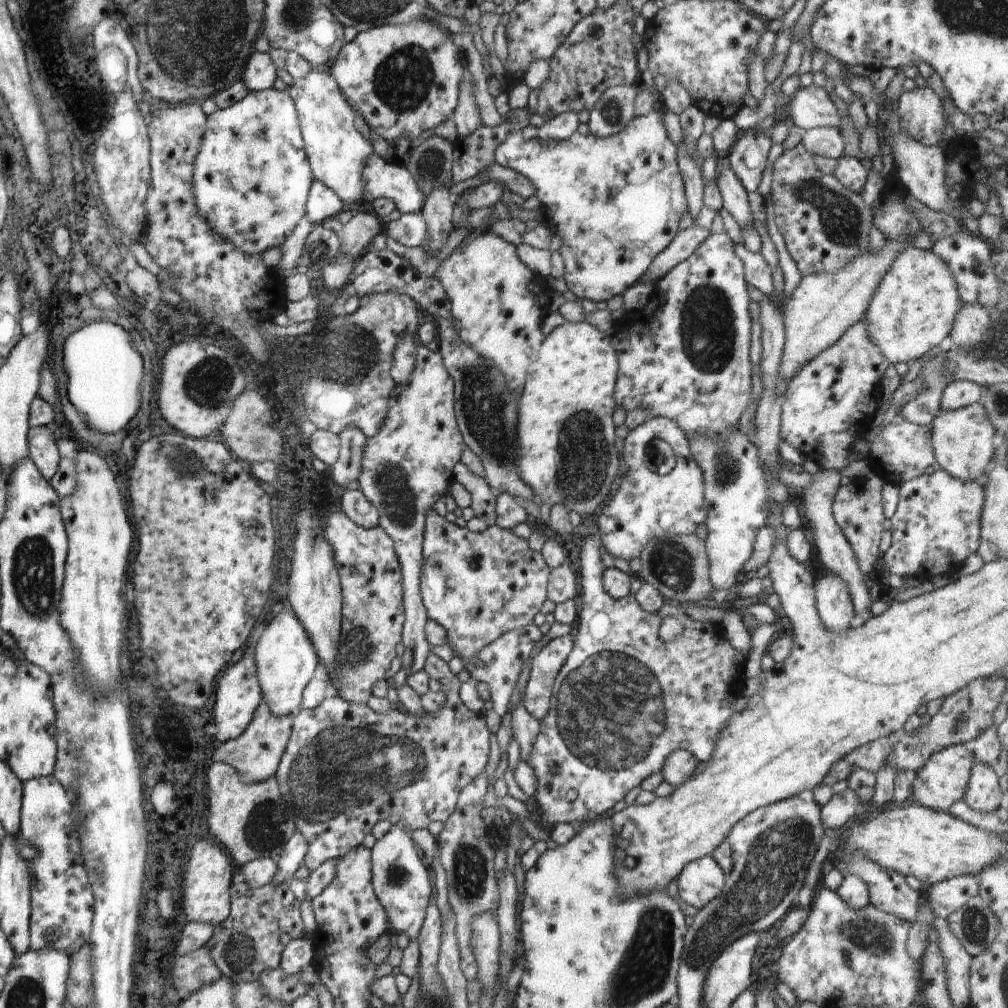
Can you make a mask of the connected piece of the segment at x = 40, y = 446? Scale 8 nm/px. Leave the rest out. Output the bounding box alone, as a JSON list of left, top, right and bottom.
[28,426,60,481]

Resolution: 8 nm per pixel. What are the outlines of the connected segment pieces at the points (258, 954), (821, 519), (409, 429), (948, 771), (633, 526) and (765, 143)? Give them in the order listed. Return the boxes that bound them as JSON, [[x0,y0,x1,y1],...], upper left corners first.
[[206,865,303,983],[802,470,872,627],[358,341,465,675],[911,745,973,812],[594,416,707,562],[728,129,773,193]]

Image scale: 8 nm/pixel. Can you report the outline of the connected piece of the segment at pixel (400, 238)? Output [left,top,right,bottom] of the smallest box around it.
[382,212,428,247]

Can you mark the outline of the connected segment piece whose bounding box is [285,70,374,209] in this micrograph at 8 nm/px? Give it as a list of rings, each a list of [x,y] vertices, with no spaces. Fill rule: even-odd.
[[[312,70],[305,77],[295,80],[293,85],[288,85],[285,91],[297,110],[304,150],[314,180],[336,192],[347,208],[355,209],[364,198],[362,170],[368,156],[374,154],[371,140],[360,134],[359,127],[354,123],[355,111],[329,73]]]

